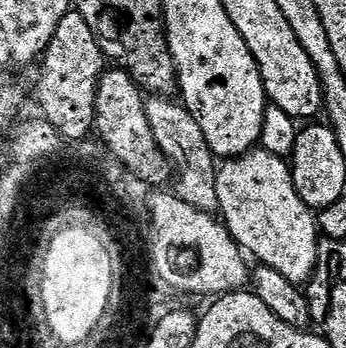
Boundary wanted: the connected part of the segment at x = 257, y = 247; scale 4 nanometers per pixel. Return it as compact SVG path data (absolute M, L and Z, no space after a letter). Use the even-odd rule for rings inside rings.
M262 148L248 150L246 154L241 154L238 158L226 159L218 167L215 187L219 201L218 213L236 244L242 247L251 258L255 257L254 261L258 265L277 268L277 272L281 272L281 276L285 276L285 280L289 280L295 286L302 287L310 282L319 255L321 231L316 211L309 209L305 200L297 196L290 165L284 159L273 156L273 152L268 150Z

